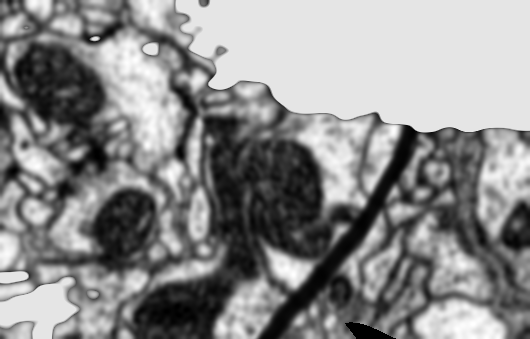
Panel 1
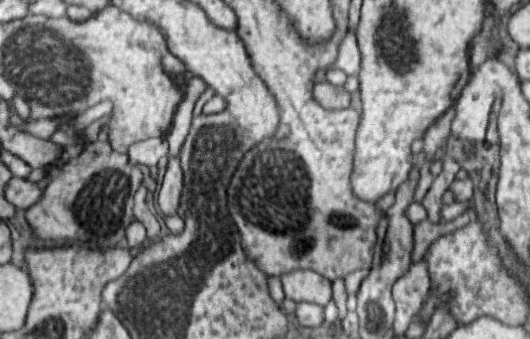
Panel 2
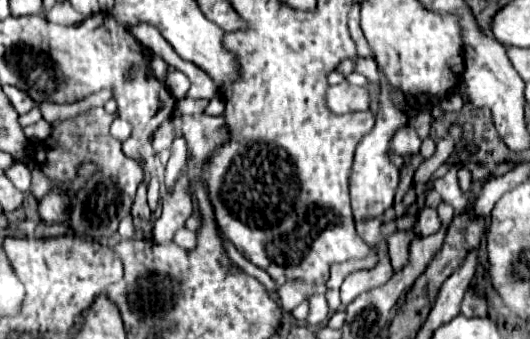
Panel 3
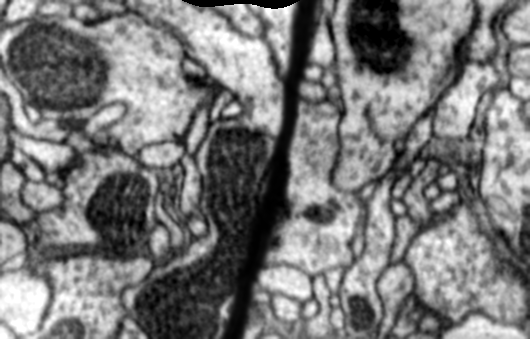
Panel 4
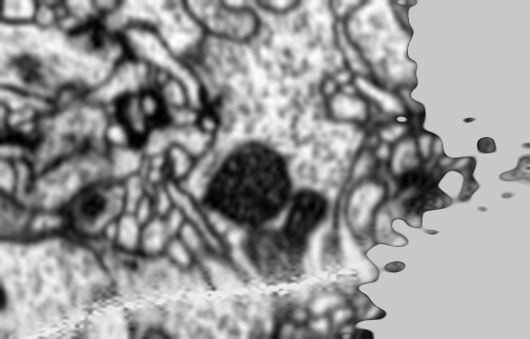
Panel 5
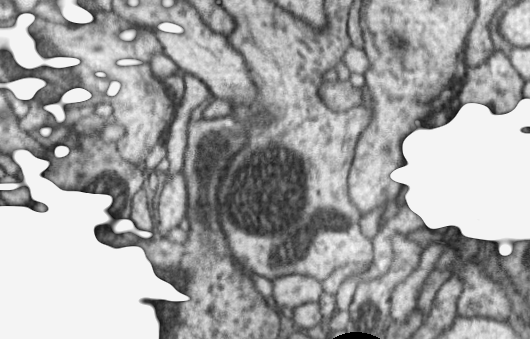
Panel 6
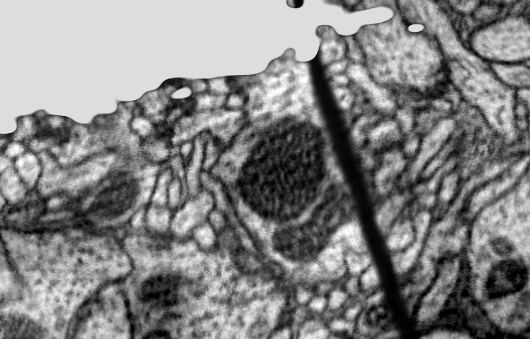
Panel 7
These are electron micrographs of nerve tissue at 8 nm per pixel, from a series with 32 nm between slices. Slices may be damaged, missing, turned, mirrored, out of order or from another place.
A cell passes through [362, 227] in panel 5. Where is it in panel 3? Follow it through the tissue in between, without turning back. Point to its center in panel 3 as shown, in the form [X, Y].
[374, 185]

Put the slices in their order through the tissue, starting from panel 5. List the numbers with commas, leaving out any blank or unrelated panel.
5, 7, 3, 6, 1, 2, 4

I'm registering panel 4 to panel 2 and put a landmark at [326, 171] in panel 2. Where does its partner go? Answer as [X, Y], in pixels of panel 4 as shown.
[304, 165]

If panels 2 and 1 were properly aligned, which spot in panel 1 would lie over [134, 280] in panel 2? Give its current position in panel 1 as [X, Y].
[153, 299]

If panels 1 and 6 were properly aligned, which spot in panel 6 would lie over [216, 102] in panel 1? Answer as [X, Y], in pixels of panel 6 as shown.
[216, 115]

